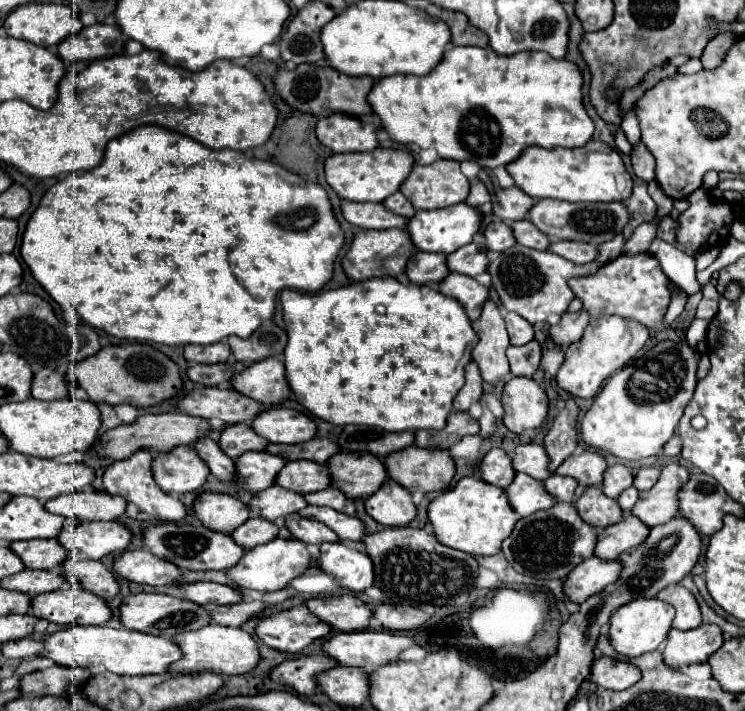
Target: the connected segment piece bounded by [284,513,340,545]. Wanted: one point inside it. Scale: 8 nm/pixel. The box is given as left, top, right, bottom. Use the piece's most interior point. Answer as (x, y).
(307, 530)

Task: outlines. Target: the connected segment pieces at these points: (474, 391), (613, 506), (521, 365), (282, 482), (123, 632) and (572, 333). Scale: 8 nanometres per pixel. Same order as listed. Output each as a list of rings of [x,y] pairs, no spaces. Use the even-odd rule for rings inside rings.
[[[474,361],[466,367],[464,377],[466,377],[466,383],[452,403],[454,411],[468,411],[468,407],[482,397],[482,377],[480,377],[480,369],[474,365]]]
[[[586,487],[584,495],[574,503],[582,521],[592,527],[608,527],[622,519],[620,505],[610,499],[598,487]]]
[[[530,341],[522,347],[508,347],[506,355],[510,361],[512,375],[532,377],[540,365],[540,345],[536,341]]]
[[[288,461],[278,473],[276,485],[306,495],[326,489],[330,485],[330,475],[326,465],[314,461]]]
[[[72,625],[60,631],[54,631],[44,641],[44,651],[38,655],[54,661],[56,665],[76,667],[76,669],[90,669],[90,667],[104,667],[116,675],[152,675],[152,673],[166,673],[170,663],[182,657],[182,651],[172,639],[154,637],[130,629],[112,629],[112,627],[90,627],[90,625]]]
[[[578,311],[578,313],[564,313],[562,321],[554,327],[550,327],[548,335],[550,339],[560,345],[560,347],[568,347],[576,341],[580,341],[586,325],[588,325],[590,317],[586,311]]]

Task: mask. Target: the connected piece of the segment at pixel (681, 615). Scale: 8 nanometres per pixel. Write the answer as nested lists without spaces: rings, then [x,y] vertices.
[[[668,585],[666,589],[662,589],[656,599],[670,603],[676,609],[676,617],[672,621],[674,629],[680,631],[688,631],[688,629],[696,629],[702,621],[700,615],[700,607],[696,603],[696,599],[692,597],[692,593],[688,589],[684,589],[682,585]]]

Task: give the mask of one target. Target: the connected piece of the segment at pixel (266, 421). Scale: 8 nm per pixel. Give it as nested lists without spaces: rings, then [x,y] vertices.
[[[270,407],[262,411],[250,427],[270,443],[296,445],[316,435],[316,425],[308,415],[284,407]]]

